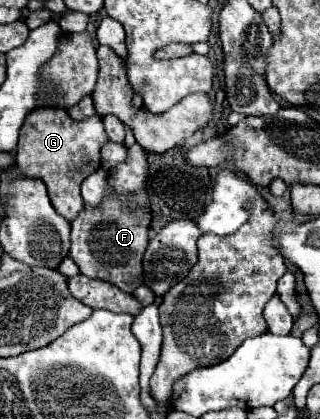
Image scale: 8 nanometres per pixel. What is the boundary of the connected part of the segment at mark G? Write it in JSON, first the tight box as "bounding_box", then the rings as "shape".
{"bounding_box":[16,108,108,222],"shape":[[[36,108],[26,116],[16,148],[16,166],[28,178],[38,178],[46,184],[52,206],[68,222],[84,208],[80,184],[100,166],[100,148],[108,142],[100,116],[86,120],[72,120],[58,108]]]}

